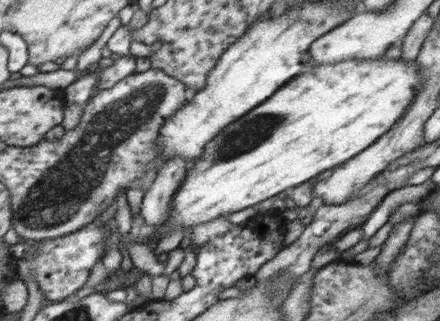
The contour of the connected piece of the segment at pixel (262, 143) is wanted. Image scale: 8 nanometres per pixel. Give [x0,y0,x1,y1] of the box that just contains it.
[161,56,423,238]

